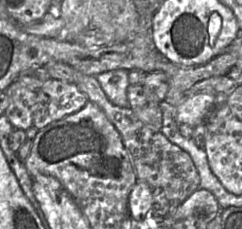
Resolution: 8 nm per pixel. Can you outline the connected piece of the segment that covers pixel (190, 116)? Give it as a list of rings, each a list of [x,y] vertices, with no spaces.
[[[193,94],[176,106],[177,122],[187,124],[192,128],[205,123],[206,118],[217,103],[218,98],[215,94]]]

